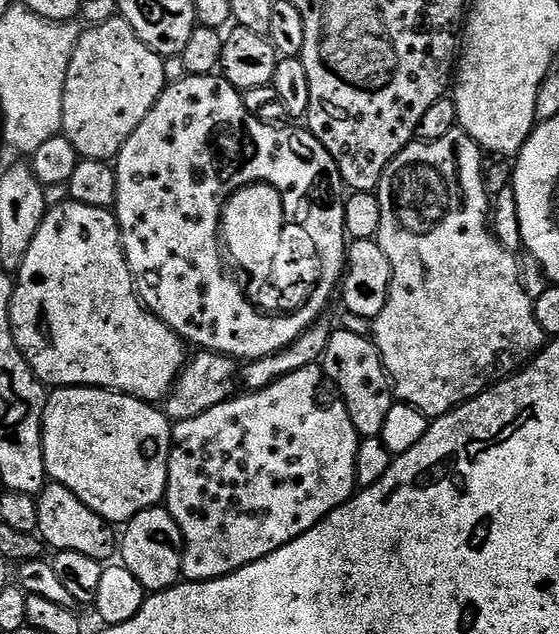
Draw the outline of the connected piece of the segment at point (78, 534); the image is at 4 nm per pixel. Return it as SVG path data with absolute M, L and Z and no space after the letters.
M51 482L44 486L43 491L37 495L39 507L37 520L39 521L38 535L52 551L68 550L81 552L81 556L96 558L98 562L106 563L107 557L117 550L117 534L114 534L112 523L106 522L97 512L93 512L69 488Z

